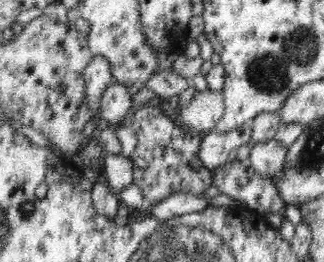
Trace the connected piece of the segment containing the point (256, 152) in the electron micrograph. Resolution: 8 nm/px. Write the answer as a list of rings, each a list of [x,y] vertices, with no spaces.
[[[276,140],[252,143],[249,151],[250,166],[263,176],[271,177],[284,167],[286,153],[288,153],[288,147],[284,147]]]

